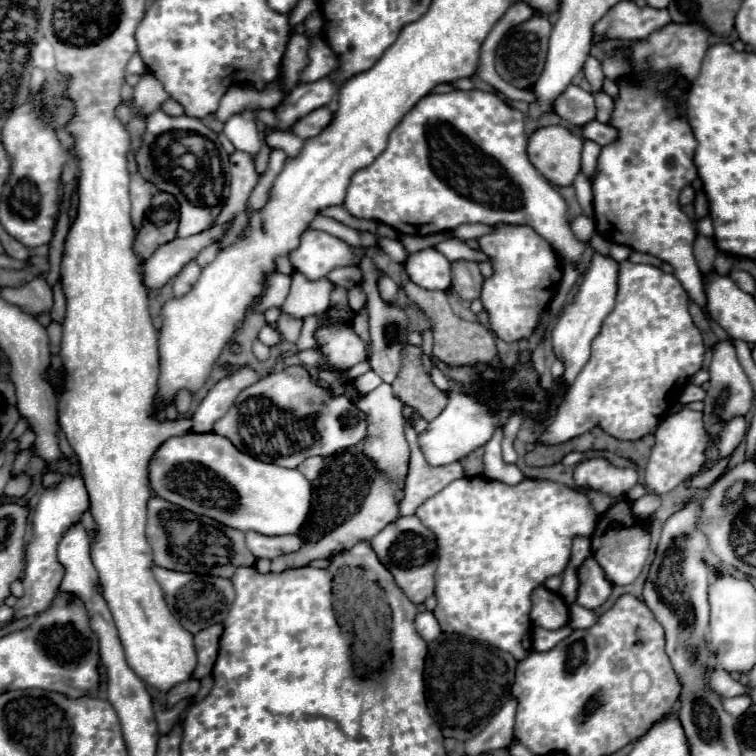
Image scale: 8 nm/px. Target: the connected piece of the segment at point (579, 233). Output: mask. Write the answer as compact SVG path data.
M585 214L577 216L577 218L571 222L571 228L573 228L575 236L577 236L579 240L583 240L583 242L589 242L589 240L593 238L593 218L589 218L589 216L585 216Z

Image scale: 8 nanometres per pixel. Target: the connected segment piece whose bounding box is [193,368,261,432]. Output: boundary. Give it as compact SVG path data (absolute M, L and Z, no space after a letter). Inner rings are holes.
M241 368L233 374L229 374L227 378L219 380L203 398L203 402L199 404L197 412L193 414L193 432L211 432L213 430L213 422L219 420L229 406L235 402L235 396L255 384L261 378L259 372L255 372L253 368Z

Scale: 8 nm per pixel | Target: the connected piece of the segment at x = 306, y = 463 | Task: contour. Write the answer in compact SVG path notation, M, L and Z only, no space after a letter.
M311 456L311 458L303 460L303 462L299 464L297 470L299 470L307 480L315 480L315 476L319 474L321 468L323 468L323 458L319 458L319 456Z

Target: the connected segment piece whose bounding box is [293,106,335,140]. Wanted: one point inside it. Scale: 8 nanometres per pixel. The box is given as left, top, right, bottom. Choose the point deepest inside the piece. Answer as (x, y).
(310, 125)

